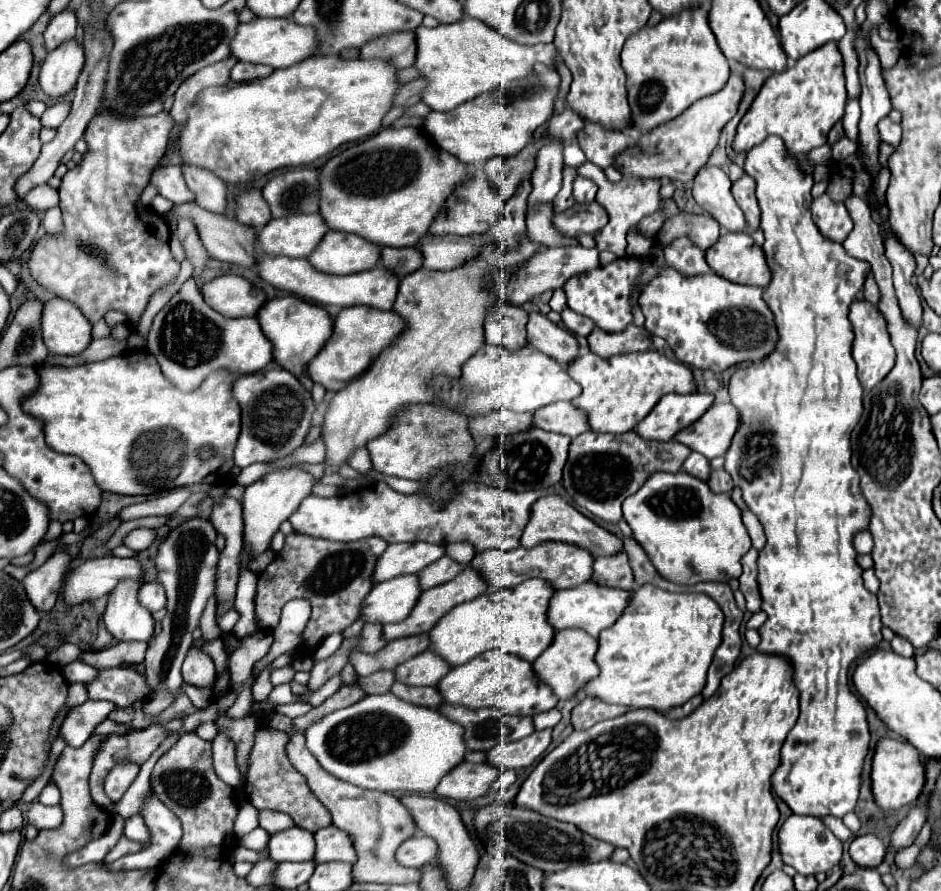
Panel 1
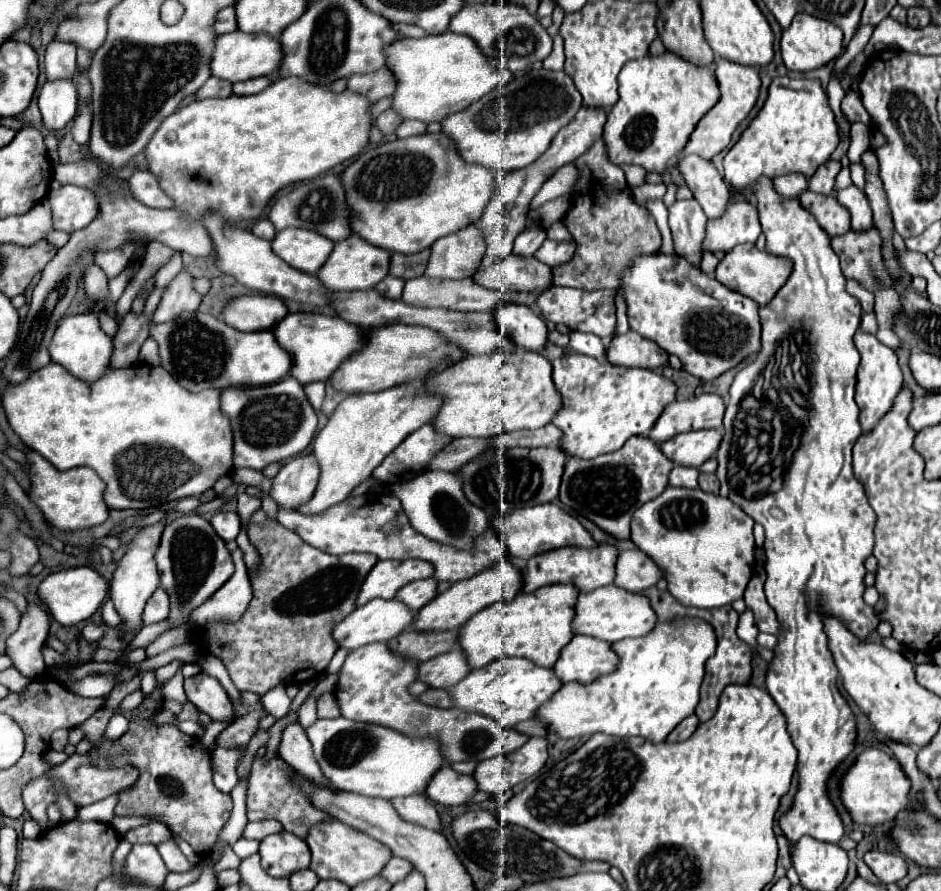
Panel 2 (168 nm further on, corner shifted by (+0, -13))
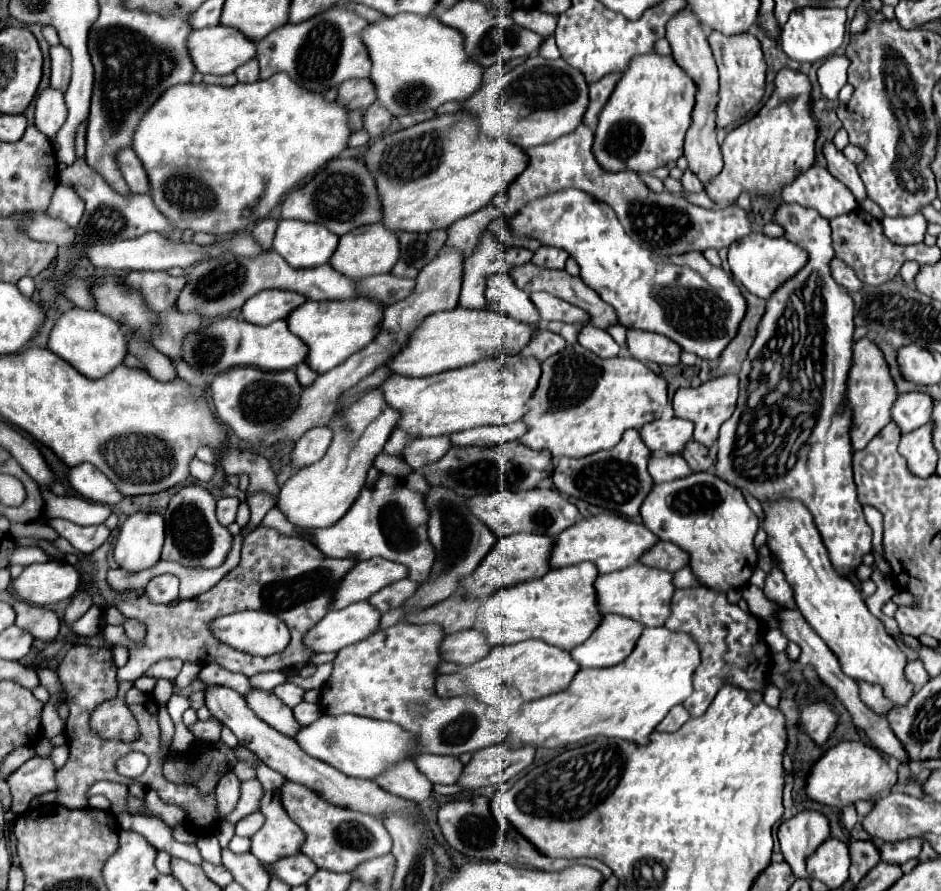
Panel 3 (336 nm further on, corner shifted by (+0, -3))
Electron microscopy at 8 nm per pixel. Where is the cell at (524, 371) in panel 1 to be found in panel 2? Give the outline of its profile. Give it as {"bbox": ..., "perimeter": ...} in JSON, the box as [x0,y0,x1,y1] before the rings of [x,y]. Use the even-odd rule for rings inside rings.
{"bbox":[423,350,561,438],"perimeter":[[[499,350],[495,354],[485,356],[467,356],[455,366],[445,368],[435,378],[423,386],[423,394],[437,394],[441,396],[443,404],[437,416],[431,420],[431,426],[439,434],[447,434],[451,438],[461,436],[475,436],[475,438],[493,438],[499,434],[523,430],[523,428],[539,428],[551,422],[551,418],[561,408],[559,392],[551,380],[551,362],[537,352],[505,352]]]}

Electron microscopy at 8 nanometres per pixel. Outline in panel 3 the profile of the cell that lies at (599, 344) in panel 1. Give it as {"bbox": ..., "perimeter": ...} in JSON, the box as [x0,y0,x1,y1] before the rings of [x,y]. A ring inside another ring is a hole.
{"bbox":[627,330,681,364],"perimeter":[[[627,330],[627,348],[633,358],[639,362],[655,362],[655,364],[677,364],[681,348],[667,336],[649,332],[649,330]]]}

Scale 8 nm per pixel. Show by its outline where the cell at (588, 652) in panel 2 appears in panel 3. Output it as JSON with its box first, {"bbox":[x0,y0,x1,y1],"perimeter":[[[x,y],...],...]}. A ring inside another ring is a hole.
{"bbox":[571,616,643,668],"perimeter":[[[605,616],[599,626],[593,630],[593,634],[583,642],[579,644],[579,648],[573,648],[571,650],[571,658],[581,666],[581,668],[607,668],[607,666],[615,666],[619,662],[623,662],[637,638],[639,638],[639,632],[643,630],[643,624],[635,624],[635,620],[623,620],[623,616]]]}

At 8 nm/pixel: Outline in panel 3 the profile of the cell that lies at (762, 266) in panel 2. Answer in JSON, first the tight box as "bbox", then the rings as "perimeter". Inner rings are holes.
{"bbox":[729,232,807,300],"perimeter":[[[753,232],[753,236],[745,236],[729,246],[729,268],[733,278],[743,284],[751,294],[767,300],[771,294],[791,276],[795,276],[807,264],[807,252],[797,244],[791,244],[787,238],[769,238],[761,232]]]}

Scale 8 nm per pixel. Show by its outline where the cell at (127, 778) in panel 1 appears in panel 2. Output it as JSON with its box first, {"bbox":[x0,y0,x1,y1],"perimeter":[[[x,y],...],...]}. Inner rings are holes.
{"bbox":[77,794,117,822],"perimeter":[[[117,794],[101,800],[101,802],[95,802],[91,806],[85,806],[81,808],[81,812],[77,812],[77,818],[79,820],[97,820],[97,822],[111,822],[113,818],[113,808],[117,804]]]}

